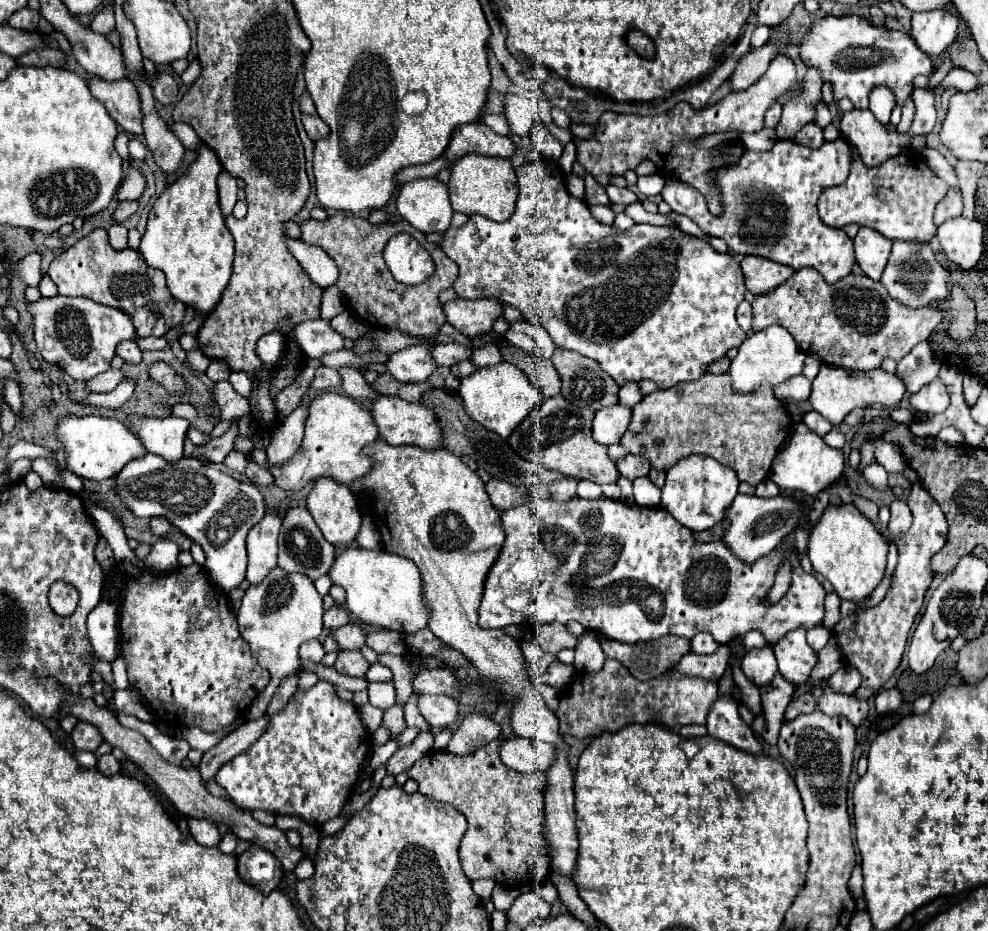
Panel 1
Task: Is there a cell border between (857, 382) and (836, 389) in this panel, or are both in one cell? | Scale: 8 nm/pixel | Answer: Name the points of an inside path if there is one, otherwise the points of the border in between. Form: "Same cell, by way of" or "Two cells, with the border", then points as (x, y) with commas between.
Same cell, by way of (846, 388)

